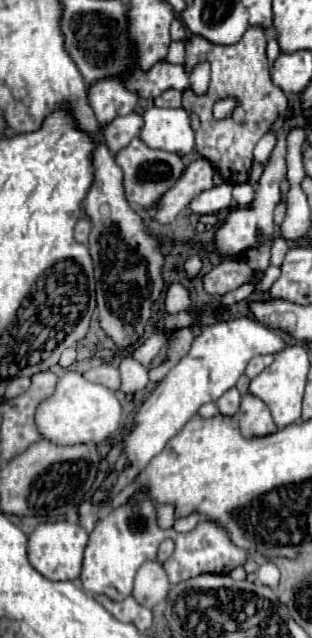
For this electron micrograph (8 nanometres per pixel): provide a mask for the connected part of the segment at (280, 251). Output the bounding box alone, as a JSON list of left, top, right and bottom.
[271,238,289,266]

